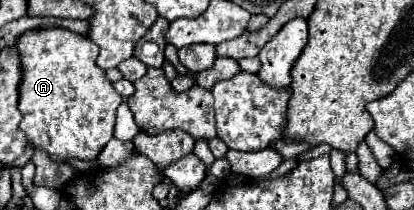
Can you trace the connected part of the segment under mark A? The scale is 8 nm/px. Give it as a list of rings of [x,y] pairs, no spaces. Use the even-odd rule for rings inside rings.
[[[39,27],[39,29],[29,29],[25,31],[19,39],[17,39],[17,51],[21,53],[21,89],[19,89],[19,111],[23,115],[21,119],[21,131],[27,135],[27,139],[37,147],[37,149],[43,149],[51,155],[51,159],[55,161],[65,161],[69,157],[77,157],[77,159],[97,159],[97,155],[101,153],[101,149],[105,147],[105,143],[109,139],[113,139],[113,125],[115,125],[115,111],[121,103],[121,95],[115,93],[111,81],[105,77],[105,71],[101,71],[97,67],[97,55],[99,55],[99,47],[95,43],[89,41],[89,37],[85,35],[79,35],[79,33],[73,33],[69,29],[63,29],[63,27]]]

